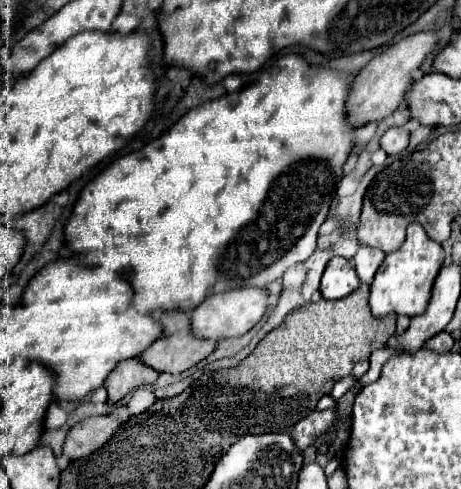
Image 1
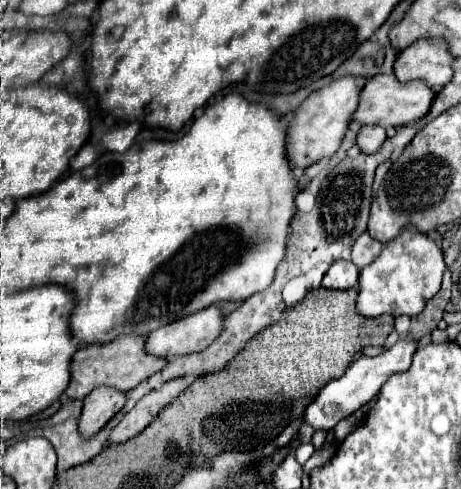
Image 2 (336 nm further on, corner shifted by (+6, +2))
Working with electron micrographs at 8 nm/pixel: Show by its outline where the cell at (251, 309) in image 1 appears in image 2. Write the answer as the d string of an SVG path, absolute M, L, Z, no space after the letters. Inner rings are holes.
M208 306L204 310L198 310L196 314L190 314L188 318L182 318L180 322L172 322L168 326L162 326L160 330L154 330L146 338L144 348L148 354L158 358L200 352L220 334L222 318L224 316L220 308Z

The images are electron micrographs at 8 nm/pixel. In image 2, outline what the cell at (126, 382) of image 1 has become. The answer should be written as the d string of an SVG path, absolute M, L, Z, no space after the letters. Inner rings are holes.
M106 386L92 390L84 398L82 416L78 422L80 434L84 438L92 438L94 434L98 434L108 424L108 420L122 410L124 402L126 402L126 394L120 394Z

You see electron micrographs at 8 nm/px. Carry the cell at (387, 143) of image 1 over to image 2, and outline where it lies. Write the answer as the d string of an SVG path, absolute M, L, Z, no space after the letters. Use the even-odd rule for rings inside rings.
M362 126L356 136L356 144L364 154L376 152L384 140L386 140L386 132L380 126Z

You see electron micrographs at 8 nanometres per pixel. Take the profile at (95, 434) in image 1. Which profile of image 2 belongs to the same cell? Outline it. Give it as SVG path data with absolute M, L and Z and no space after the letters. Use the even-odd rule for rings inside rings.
M174 378L162 384L162 388L146 394L112 430L110 442L126 442L134 438L136 434L140 434L158 416L158 412L170 402L174 402L188 386L190 384L186 378Z

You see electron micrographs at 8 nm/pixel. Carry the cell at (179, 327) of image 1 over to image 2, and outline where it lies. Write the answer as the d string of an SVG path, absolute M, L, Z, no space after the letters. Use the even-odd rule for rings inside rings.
M132 334L132 336L118 338L116 342L110 342L108 346L100 346L100 344L80 346L76 354L72 356L70 384L64 390L64 396L70 400L84 400L98 386L110 386L118 392L128 392L136 388L144 378L160 372L166 366L166 360L144 354L144 342L146 342L144 338Z

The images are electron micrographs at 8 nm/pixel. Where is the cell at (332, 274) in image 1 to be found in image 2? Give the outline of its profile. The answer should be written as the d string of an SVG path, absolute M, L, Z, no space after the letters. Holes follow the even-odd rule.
M338 260L324 274L322 286L324 288L332 288L332 290L348 290L348 288L358 286L358 274L360 272L358 272L358 268L352 262Z

